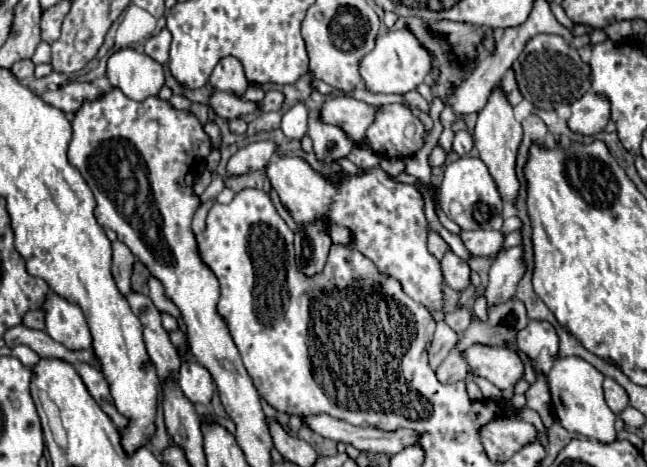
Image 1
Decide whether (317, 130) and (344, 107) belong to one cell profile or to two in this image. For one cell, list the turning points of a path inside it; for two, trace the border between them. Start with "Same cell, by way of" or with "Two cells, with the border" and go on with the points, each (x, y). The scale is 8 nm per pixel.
Two cells, with the border (321, 107), (320, 118), (328, 124), (335, 124), (342, 128), (357, 144)

